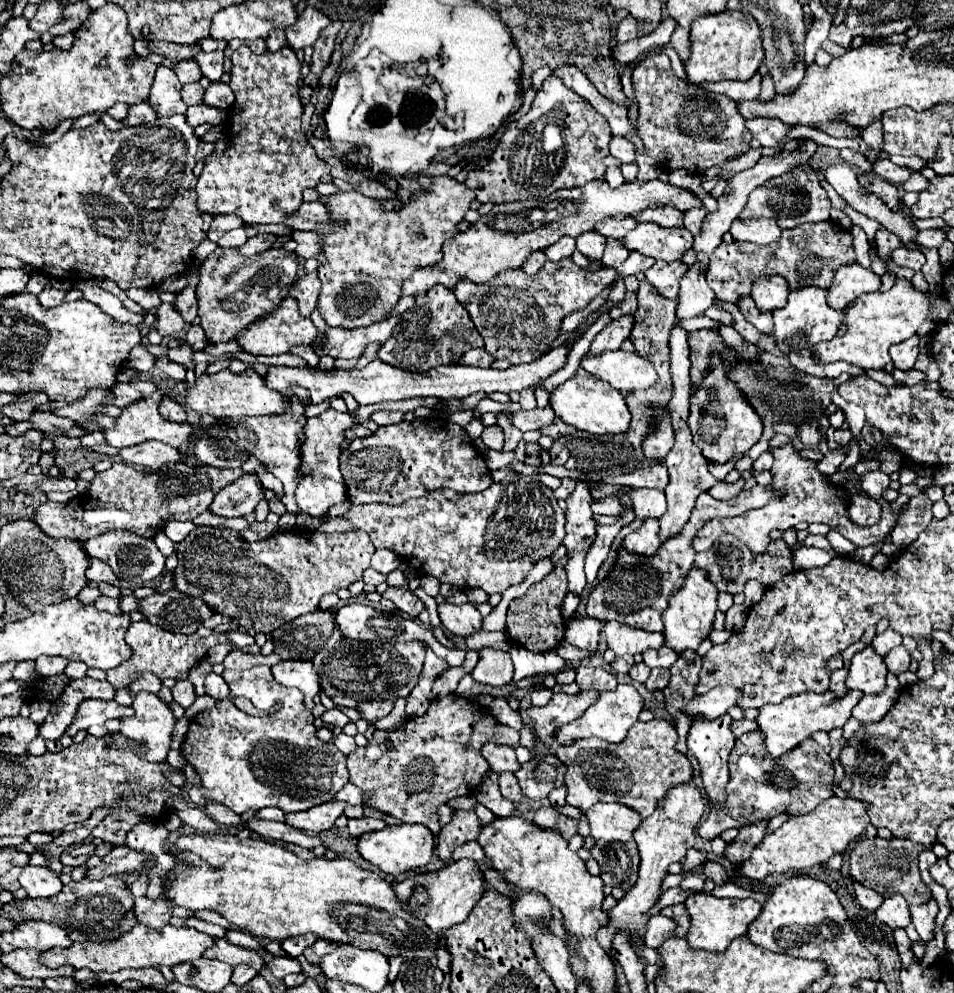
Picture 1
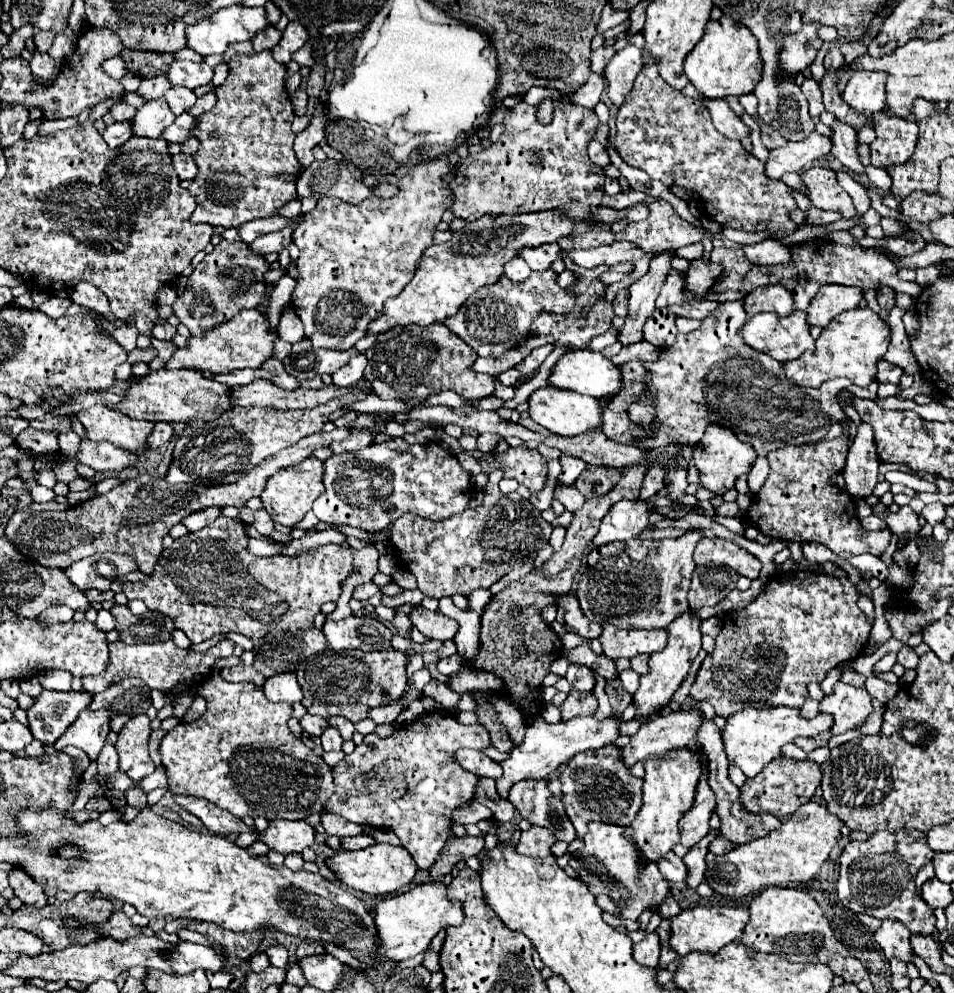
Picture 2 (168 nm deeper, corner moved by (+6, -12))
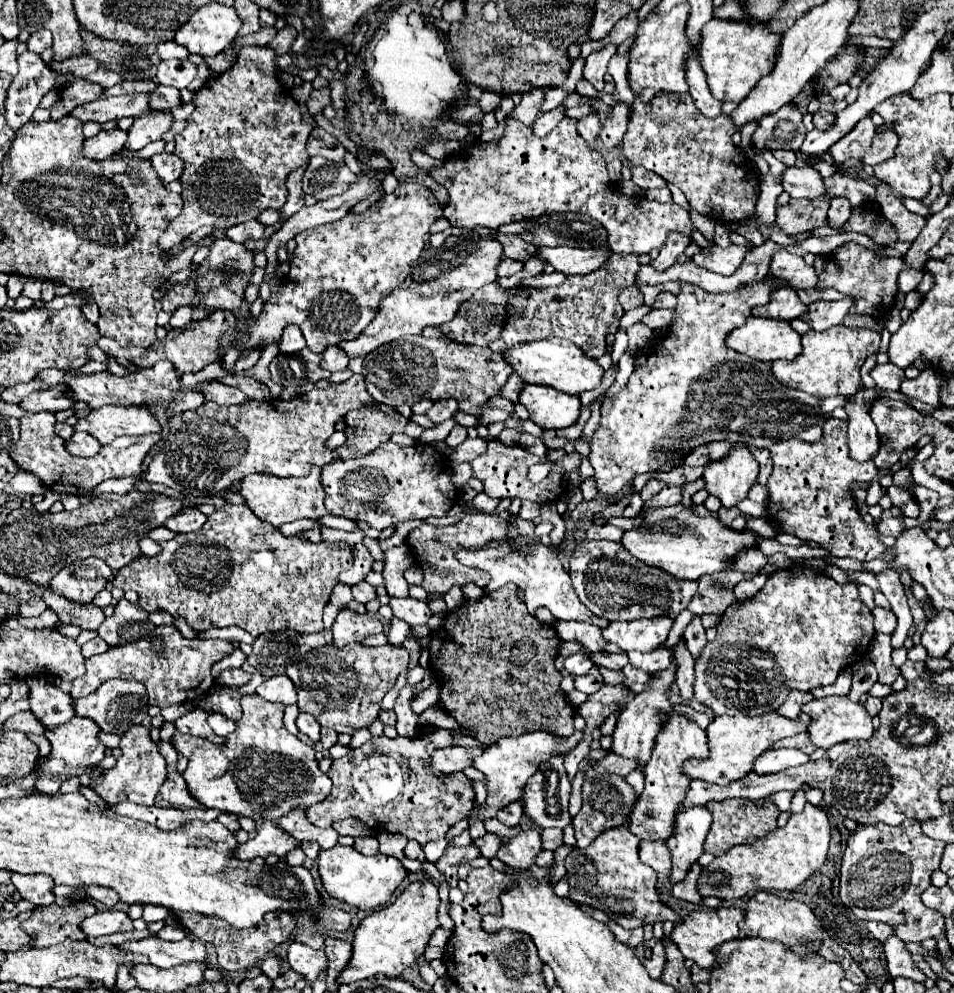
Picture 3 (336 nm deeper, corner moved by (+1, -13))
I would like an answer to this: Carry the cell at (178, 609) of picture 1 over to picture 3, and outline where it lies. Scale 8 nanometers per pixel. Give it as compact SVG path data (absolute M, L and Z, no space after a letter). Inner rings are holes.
M121 599L117 601L113 615L105 617L105 621L99 625L97 633L105 643L115 647L141 639L149 633L149 629L153 629L153 623L147 621L145 609Z

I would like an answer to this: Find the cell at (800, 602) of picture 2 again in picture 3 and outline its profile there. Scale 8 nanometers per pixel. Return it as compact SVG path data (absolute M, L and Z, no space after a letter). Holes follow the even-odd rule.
M789 565L767 577L765 587L751 599L735 601L717 623L717 637L709 641L695 661L695 699L715 715L759 715L775 711L791 689L811 691L835 683L837 675L863 659L873 639L873 615L859 599L855 585L839 585L823 571Z

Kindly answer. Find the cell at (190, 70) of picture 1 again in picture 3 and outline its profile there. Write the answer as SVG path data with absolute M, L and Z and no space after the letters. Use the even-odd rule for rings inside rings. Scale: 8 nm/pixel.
M143 93L119 95L119 97L99 97L97 101L75 107L71 115L83 123L95 121L101 125L105 121L119 121L123 117L139 117L141 113L149 109L147 101L149 101L149 95L143 95Z

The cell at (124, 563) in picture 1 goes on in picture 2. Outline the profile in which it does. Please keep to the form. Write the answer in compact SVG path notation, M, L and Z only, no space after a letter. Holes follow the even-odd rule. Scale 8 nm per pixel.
M116 552L94 554L66 568L66 574L72 580L72 584L82 590L88 588L108 590L112 588L112 582L116 582L120 576L126 576L130 572L140 572L138 566L134 564L134 558Z

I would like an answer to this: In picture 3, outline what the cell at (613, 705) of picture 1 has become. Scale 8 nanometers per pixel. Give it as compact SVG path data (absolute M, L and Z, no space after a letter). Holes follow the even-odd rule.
M533 731L533 733L523 733L519 737L501 737L493 745L489 745L483 751L483 755L473 759L473 767L483 773L485 787L487 787L485 805L475 805L477 817L481 821L491 819L491 817L497 815L499 809L503 809L505 805L517 801L519 793L523 791L523 787L527 783L527 779L537 771L539 763L547 761L553 755L563 755L565 751L571 751L579 743L581 737L583 737L583 733L573 733L569 739L561 739L561 737L555 737L547 731L541 731L541 733Z

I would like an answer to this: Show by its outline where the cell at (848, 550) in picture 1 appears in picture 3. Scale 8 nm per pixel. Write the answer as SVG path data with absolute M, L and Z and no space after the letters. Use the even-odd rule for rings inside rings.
M893 569L881 571L877 575L877 581L879 581L879 587L881 587L883 595L889 599L893 613L897 615L897 629L893 633L891 645L901 647L905 637L907 637L907 633L909 633L909 627L913 623L913 615L911 615L911 609L909 609L909 603L907 603L903 583L899 581L899 573L893 571Z

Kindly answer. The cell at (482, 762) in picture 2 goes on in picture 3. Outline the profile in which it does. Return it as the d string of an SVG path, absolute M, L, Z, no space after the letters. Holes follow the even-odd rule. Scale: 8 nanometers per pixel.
M443 747L431 755L431 767L445 773L445 775L455 773L455 771L463 771L465 767L471 767L473 755L475 755L475 749Z

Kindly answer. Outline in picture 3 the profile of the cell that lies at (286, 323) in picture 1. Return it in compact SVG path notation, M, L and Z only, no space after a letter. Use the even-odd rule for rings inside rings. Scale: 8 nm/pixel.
M215 311L213 315L209 315L207 319L201 319L201 321L193 321L181 329L171 329L165 339L157 339L155 345L147 347L147 351L133 359L133 365L137 367L151 367L157 359L167 359L175 365L175 369L179 373L195 373L199 369L203 369L205 365L209 363L215 363L217 359L217 339L219 335L223 333L233 333L237 331L237 323L235 323L235 317L229 313L229 311Z

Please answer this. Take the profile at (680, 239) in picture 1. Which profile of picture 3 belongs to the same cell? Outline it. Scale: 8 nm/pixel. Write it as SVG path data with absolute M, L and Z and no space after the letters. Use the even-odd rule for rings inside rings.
M539 247L535 257L543 257L555 271L565 275L585 275L601 267L609 259L611 251L607 247L595 249L573 249L573 247Z

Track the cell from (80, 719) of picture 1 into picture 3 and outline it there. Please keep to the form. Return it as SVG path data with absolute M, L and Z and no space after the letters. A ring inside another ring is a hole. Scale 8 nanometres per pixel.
M73 717L71 721L63 723L63 725L57 725L55 729L47 729L45 731L45 737L49 739L49 745L51 745L51 753L47 757L41 757L39 763L35 765L35 773L39 773L39 779L37 779L37 791L39 793L47 793L47 795L53 795L59 791L61 783L71 777L71 775L81 775L85 773L85 769L93 763L99 763L103 757L105 757L105 745L97 739L97 733L99 733L99 725L91 719L85 719L85 717Z

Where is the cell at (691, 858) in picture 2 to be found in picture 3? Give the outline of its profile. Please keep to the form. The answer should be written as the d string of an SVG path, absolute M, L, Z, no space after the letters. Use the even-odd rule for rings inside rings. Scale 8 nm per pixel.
M695 863L695 865L691 867L691 871L687 873L687 877L685 877L681 883L673 885L671 895L677 897L677 899L683 899L683 901L689 901L689 903L693 903L693 905L701 905L703 899L701 899L701 895L699 895L699 891L697 891L697 879L699 879L699 875L701 875L701 865Z

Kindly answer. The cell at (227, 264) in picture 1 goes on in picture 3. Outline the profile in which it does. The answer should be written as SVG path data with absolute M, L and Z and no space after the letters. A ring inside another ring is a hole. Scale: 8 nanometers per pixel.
M217 239L209 245L209 257L203 263L199 263L185 281L167 289L165 297L161 299L163 311L173 313L183 305L237 309L243 305L243 291L247 287L247 277L251 275L253 267L255 267L253 253L247 251L241 243L233 243L229 239Z

